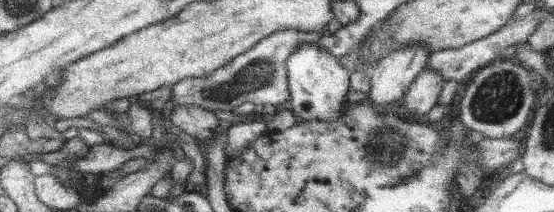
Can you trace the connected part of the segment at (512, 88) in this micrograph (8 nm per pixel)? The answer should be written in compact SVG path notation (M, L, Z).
M501 58L473 73L472 81L464 87L459 99L459 120L467 129L473 129L486 138L514 136L526 125L538 95L532 88L530 71L514 59Z

